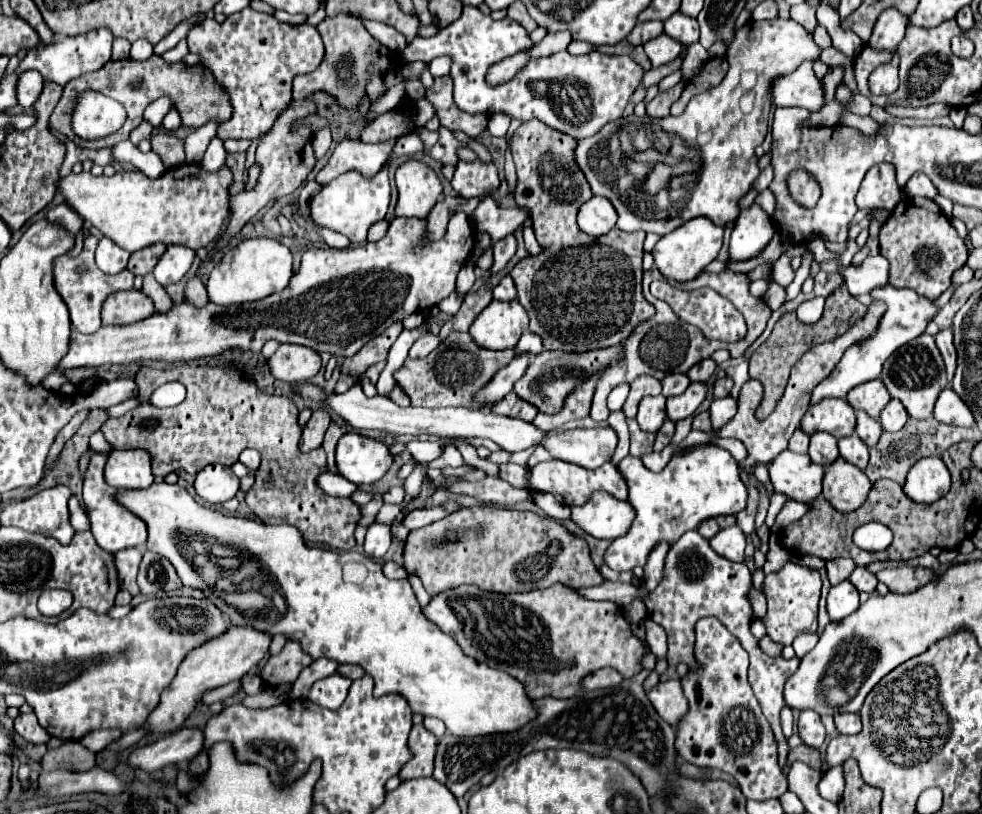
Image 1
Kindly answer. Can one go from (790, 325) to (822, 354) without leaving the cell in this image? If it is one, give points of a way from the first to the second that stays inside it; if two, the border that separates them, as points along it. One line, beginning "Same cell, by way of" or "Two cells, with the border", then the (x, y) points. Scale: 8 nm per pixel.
Two cells, with the border (789, 378), (792, 367), (800, 361), (800, 358), (810, 348), (835, 340), (837, 335), (845, 334), (851, 327)

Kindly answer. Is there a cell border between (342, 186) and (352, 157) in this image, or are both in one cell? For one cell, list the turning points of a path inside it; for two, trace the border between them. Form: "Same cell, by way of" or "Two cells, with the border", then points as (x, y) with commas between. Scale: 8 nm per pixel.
Two cells, with the border (322, 185), (329, 184), (334, 178), (346, 172), (356, 171), (361, 173), (363, 177), (374, 177), (383, 167), (387, 166)

